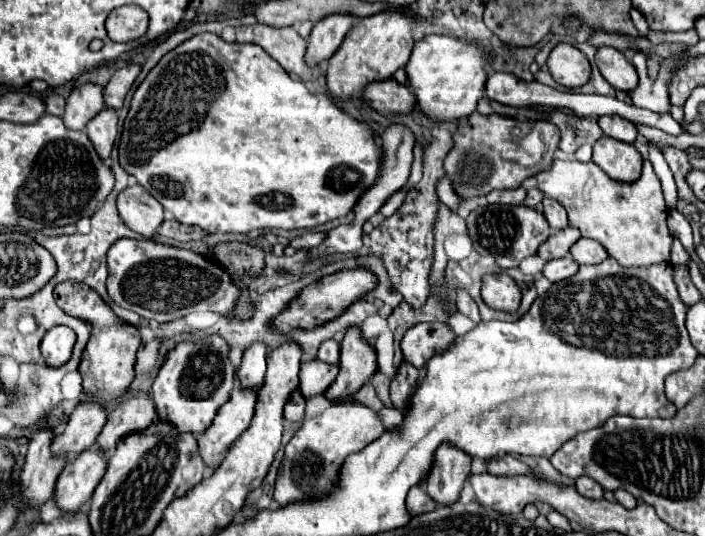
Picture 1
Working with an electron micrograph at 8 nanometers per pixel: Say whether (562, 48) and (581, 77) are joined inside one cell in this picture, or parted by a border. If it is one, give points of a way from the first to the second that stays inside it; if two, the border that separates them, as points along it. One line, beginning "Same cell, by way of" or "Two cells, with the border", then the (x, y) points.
Same cell, by way of (572, 62)

